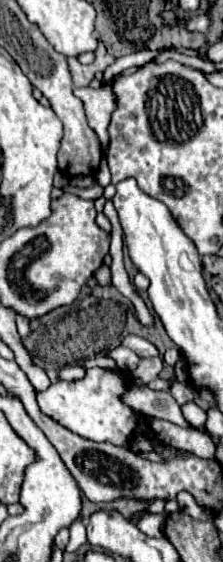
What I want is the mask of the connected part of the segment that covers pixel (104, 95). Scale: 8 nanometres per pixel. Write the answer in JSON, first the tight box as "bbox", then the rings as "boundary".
{"bbox":[74,83,116,151],"boundary":[[[112,83],[98,87],[98,89],[90,89],[90,87],[74,89],[74,95],[84,103],[88,123],[98,133],[100,143],[102,143],[102,151],[106,151],[106,147],[108,147],[106,127],[110,123],[110,113],[116,107],[116,101],[112,97]]]}

